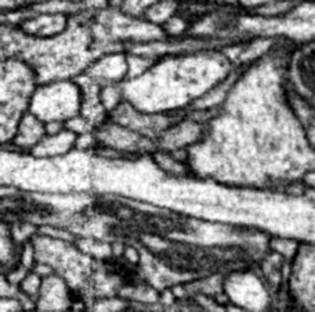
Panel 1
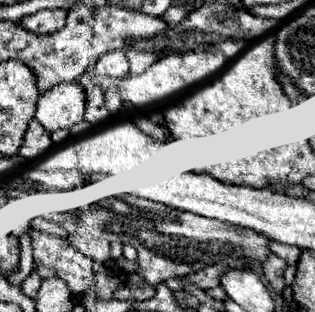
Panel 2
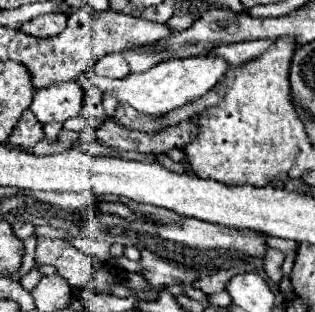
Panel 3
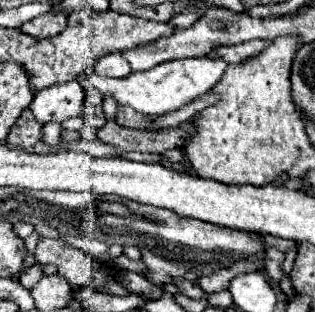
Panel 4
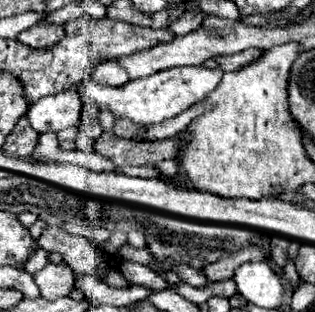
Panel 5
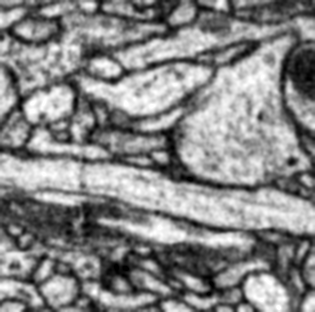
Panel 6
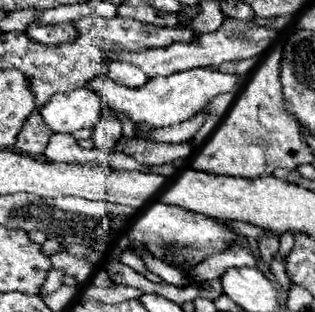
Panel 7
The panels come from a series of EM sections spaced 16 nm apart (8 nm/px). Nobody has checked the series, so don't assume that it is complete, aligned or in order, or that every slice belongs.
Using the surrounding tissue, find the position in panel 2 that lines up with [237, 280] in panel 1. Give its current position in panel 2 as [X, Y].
[234, 276]

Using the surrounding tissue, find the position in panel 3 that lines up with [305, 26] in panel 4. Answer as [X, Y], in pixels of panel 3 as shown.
[305, 26]

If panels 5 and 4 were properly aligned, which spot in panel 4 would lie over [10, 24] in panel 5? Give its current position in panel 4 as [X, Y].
[13, 15]

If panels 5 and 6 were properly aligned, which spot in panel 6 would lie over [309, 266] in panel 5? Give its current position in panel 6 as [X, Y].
[314, 276]

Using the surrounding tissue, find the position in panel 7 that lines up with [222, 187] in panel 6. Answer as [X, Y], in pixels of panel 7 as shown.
[219, 176]

